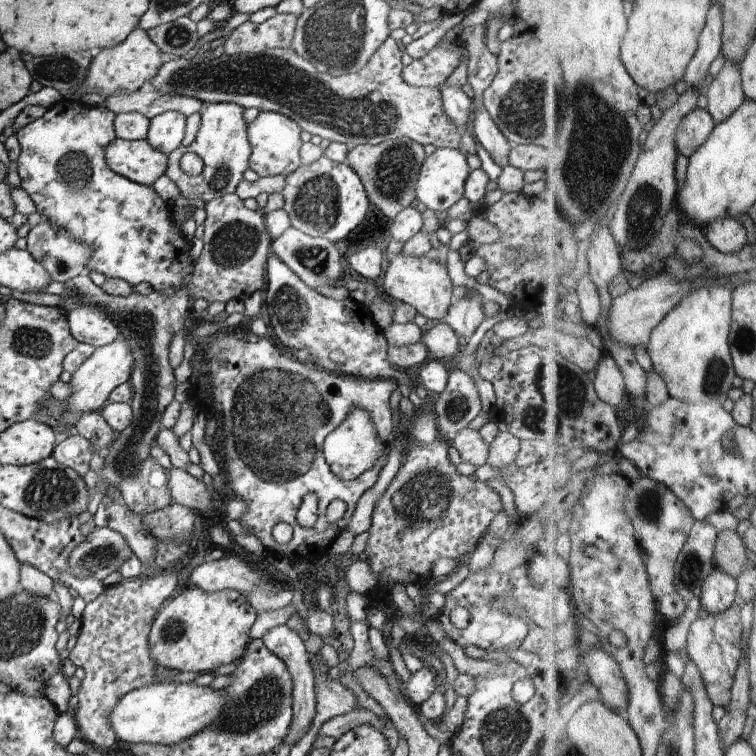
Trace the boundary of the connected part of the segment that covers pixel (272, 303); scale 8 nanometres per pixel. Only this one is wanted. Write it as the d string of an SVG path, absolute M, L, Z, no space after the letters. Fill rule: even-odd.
M271 252L268 257L266 306L270 324L286 348L309 351L309 361L333 373L357 376L364 380L395 379L410 387L410 378L388 362L389 344L375 323L367 305L348 296L337 300L319 294L304 284L286 264Z

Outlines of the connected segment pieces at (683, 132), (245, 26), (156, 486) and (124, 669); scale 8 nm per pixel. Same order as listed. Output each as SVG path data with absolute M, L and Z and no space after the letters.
M697 108L686 118L679 132L679 145L681 152L691 157L696 154L711 139L716 128L719 127L716 117L709 109Z
M277 12L262 23L248 20L235 28L223 44L226 54L256 54L269 49L287 49L294 38L297 16L290 12Z
M87 272L66 280L63 286L60 297L66 308L65 313L72 312L80 306L96 306L98 310L109 313L110 320L116 324L119 336L124 338L134 358L130 380L133 395L129 402L133 410L132 422L126 430L119 432L109 445L110 454L105 458L104 468L100 472L90 470L83 480L91 493L95 491L98 480L104 480L116 487L126 505L140 516L162 510L173 502L168 490L170 469L164 469L153 459L151 449L156 446L162 415L174 400L178 384L174 378L174 369L168 362L168 348L172 338L186 324L188 314L192 312L188 306L188 289L182 287L176 294L152 290L148 295L133 292L127 297L112 296L94 284Z
M181 567L164 570L153 577L134 577L122 579L119 584L104 587L102 594L96 597L94 602L89 602L81 617L80 634L74 648L70 650L69 658L74 666L82 668L85 678L81 680L78 692L79 706L73 714L78 726L78 736L86 744L94 744L103 751L114 752L119 749L118 738L110 726L110 712L112 708L133 690L144 688L148 684L155 683L154 673L158 664L150 658L150 646L148 635L154 622L154 615L160 605L174 592L177 586Z

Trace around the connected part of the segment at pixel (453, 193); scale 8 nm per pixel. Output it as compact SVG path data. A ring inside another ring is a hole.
M440 147L424 159L418 182L416 182L416 200L421 208L430 208L437 212L447 211L453 204L464 197L464 185L471 169L466 156L458 149Z

